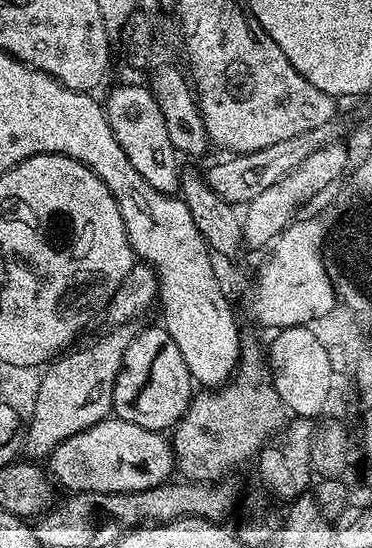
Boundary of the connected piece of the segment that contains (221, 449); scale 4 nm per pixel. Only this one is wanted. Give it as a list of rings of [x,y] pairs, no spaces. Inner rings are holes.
[[[247,341],[234,369],[234,377],[225,386],[195,393],[184,416],[173,427],[172,445],[177,473],[192,482],[215,483],[225,479],[229,470],[236,469],[250,457],[251,461],[267,445],[268,439],[283,429],[286,417],[288,411],[274,387],[263,347],[261,350],[256,343]]]

